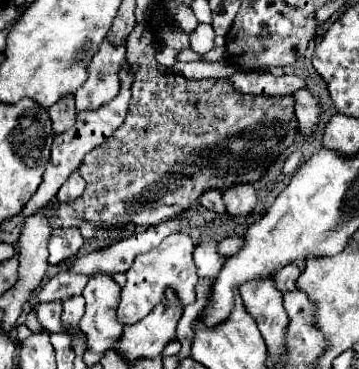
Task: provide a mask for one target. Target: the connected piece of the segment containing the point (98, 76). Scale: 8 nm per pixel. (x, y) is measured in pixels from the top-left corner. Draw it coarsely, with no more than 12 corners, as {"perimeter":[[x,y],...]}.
{"perimeter":[[101,42],[75,92],[77,112],[119,94],[127,42]]}

